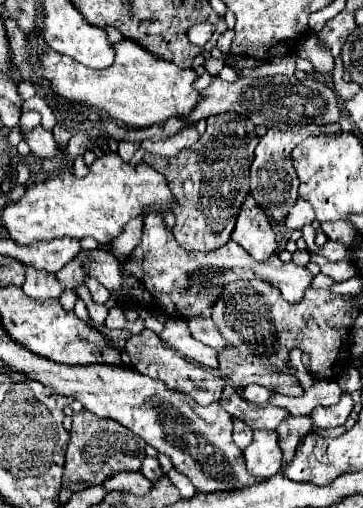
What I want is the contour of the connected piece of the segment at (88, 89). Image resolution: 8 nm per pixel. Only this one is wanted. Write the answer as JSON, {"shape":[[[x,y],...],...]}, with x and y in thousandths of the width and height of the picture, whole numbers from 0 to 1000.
{"shape":[[[336,79],[314,87],[320,118],[309,130],[259,138],[215,126],[193,110],[171,110],[149,98],[127,98],[110,110],[121,130],[116,150],[143,161],[149,185],[198,201],[237,201],[303,224],[303,232],[353,244],[358,252],[408,252],[452,244],[474,228],[518,228],[534,209],[562,193],[534,173],[545,146],[529,134],[496,134],[479,122],[419,106],[369,79]]]}

